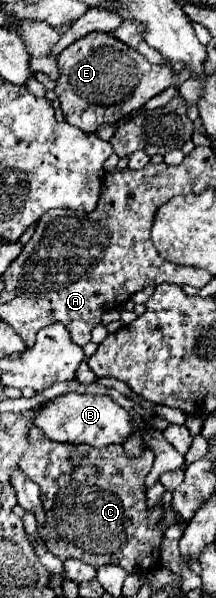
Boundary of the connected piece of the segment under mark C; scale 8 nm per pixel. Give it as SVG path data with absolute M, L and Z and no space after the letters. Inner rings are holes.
M35 434L33 438L35 442L31 442L31 448L19 460L19 468L41 486L41 502L47 522L39 528L39 534L47 542L47 550L55 554L61 562L65 562L67 558L77 558L95 568L113 562L125 568L129 574L157 568L163 536L163 532L157 528L157 522L163 510L161 502L157 504L157 510L147 510L145 498L145 476L153 468L155 452L147 448L141 458L131 458L125 454L121 444L91 450L89 444L61 444L49 440L43 434Z

